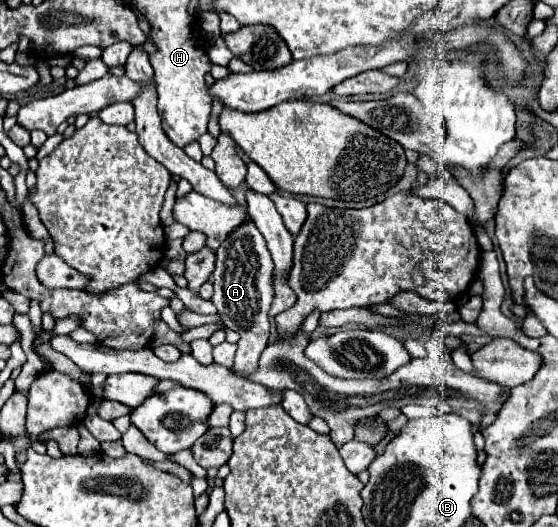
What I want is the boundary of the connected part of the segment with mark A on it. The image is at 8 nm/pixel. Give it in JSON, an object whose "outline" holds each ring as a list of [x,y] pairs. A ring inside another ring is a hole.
{"outline":[[[245,222],[217,250],[217,260],[213,270],[213,296],[211,296],[211,302],[215,304],[223,324],[241,336],[235,354],[235,370],[241,370],[243,374],[255,372],[259,354],[265,350],[269,340],[267,312],[273,298],[271,278],[273,278],[273,262],[267,244],[263,242],[263,236],[259,234],[257,226],[253,226],[253,222]]]}

